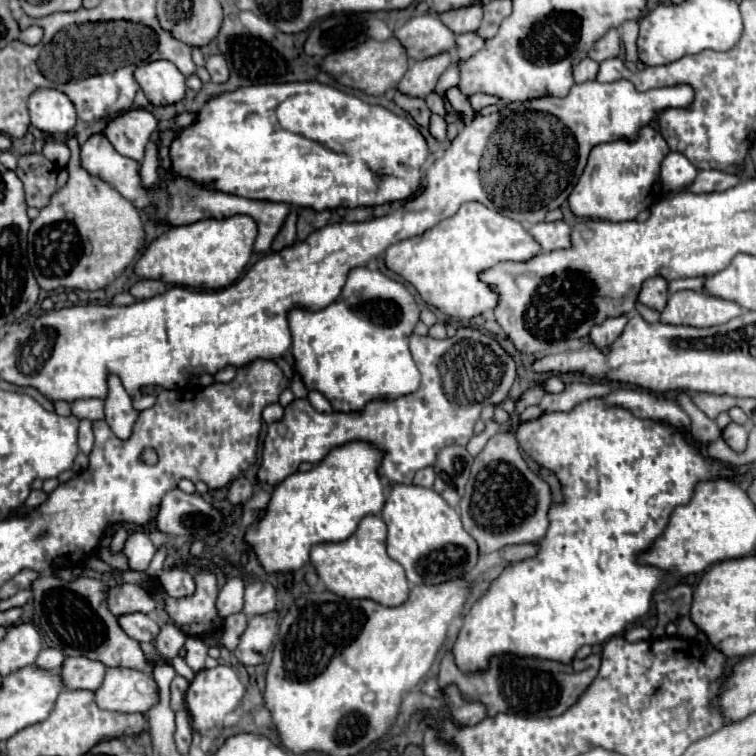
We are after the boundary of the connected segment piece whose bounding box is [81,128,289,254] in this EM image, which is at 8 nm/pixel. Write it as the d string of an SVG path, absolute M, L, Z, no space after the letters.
M167 128L161 134L161 144L159 144L159 160L161 160L161 168L165 174L171 176L171 180L163 180L159 178L155 182L155 186L151 188L143 188L141 184L141 176L139 176L139 162L121 156L113 144L103 136L103 134L95 134L91 136L83 146L81 146L81 166L95 178L107 182L111 188L115 188L123 198L127 198L137 210L143 210L151 220L155 220L157 224L169 224L169 226L189 226L195 224L199 220L207 220L207 218L229 218L235 214L247 214L257 222L257 238L255 238L255 252L267 252L271 248L271 242L275 238L275 234L279 232L289 206L283 202L269 202L269 200L249 200L249 198L239 198L233 194L223 194L219 190L209 190L203 184L191 180L191 178L183 178L177 176L173 172L171 166L171 158L169 158L169 146L171 142L179 136L179 130Z

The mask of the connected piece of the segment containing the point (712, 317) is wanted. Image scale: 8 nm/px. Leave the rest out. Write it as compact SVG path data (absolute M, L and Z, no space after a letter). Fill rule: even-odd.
M681 290L669 296L665 310L661 312L663 324L709 328L725 324L741 316L741 308L735 302L707 296L695 290Z

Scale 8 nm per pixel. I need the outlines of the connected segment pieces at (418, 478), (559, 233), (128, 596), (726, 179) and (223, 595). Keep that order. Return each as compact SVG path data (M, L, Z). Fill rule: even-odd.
M423 468L415 474L413 478L413 484L415 486L425 486L425 488L431 488L433 486L433 480L435 480L435 474L433 474L433 468Z
M539 222L539 224L529 226L527 232L539 242L543 252L557 250L557 248L569 248L571 226L565 222Z
M117 584L107 592L107 606L115 616L121 616L129 612L151 612L155 610L155 600L137 584Z
M701 170L697 174L697 178L693 180L693 184L685 186L685 190L693 192L693 194L723 192L723 190L729 190L729 188L737 186L739 182L741 182L741 176L731 176L731 174L717 172L717 170Z
M234 577L228 580L220 589L216 606L222 619L239 613L244 606L245 582L242 578Z

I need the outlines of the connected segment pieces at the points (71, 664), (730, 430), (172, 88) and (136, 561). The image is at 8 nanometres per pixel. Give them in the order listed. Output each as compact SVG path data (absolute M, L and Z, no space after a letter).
M65 658L59 676L69 690L97 690L105 674L105 664L87 658Z
M731 422L731 424L725 428L723 438L725 438L725 442L727 442L735 452L743 452L745 446L747 446L747 428Z
M155 60L135 70L135 80L155 106L175 104L185 96L187 76L169 60Z
M133 532L131 534L131 544L127 542L123 546L123 554L125 554L127 562L131 564L131 570L145 572L153 554L155 554L155 546L151 544L151 540L143 532Z

